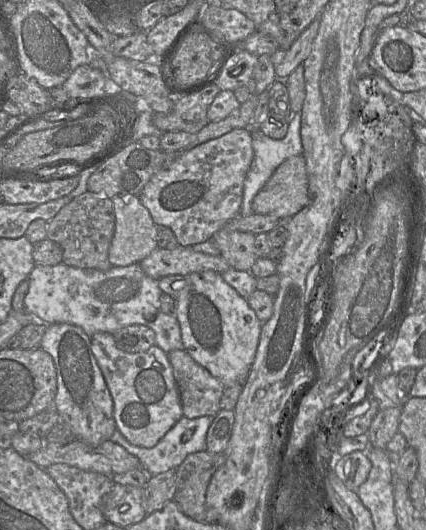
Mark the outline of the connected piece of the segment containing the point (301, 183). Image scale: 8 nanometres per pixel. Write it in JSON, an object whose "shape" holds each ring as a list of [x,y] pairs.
{"shape":[[[303,155],[282,162],[252,201],[253,214],[273,215],[282,221],[309,204],[308,176]]]}

